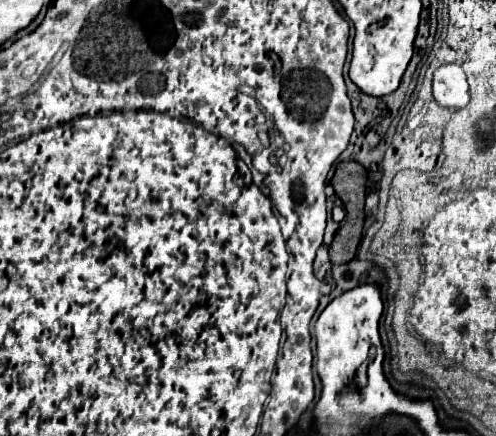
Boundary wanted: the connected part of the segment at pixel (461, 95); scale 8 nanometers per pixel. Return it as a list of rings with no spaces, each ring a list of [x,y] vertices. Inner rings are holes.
[[[455,63],[439,67],[433,77],[433,97],[439,107],[463,109],[471,101],[465,71]]]

